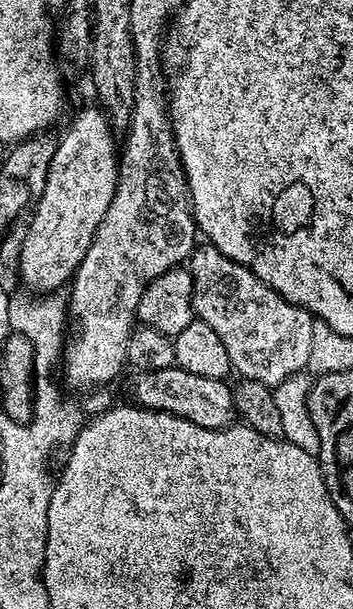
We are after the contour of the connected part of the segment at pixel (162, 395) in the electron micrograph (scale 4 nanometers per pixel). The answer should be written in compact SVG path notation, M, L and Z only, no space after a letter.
M176 366L139 371L133 377L133 402L139 407L147 407L149 411L163 411L178 419L187 419L192 421L192 425L200 425L204 429L229 427L235 422L234 393L226 379L199 377L197 373L188 373Z

